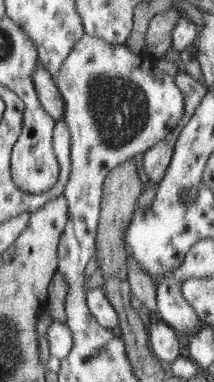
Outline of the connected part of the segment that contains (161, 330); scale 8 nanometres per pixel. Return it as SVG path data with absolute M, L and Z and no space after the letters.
M157 317L155 320L155 324L151 323L149 328L149 346L151 352L166 366L173 362L177 357L179 357L179 350L181 350L181 346L179 346L179 338L177 337L177 332L173 327L169 326L169 324L163 322L157 322Z

